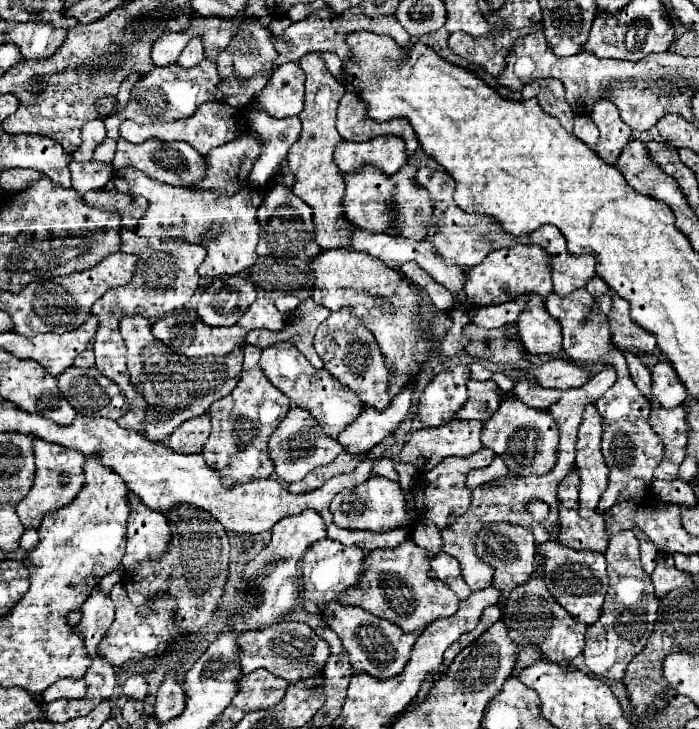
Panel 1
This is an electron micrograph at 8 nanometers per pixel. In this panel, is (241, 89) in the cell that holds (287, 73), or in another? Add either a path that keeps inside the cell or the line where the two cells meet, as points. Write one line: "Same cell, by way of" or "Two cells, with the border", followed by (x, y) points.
Two cells, with the border (241, 110), (242, 107), (249, 105), (251, 103), (251, 100), (261, 90), (263, 90), (263, 88), (267, 85), (268, 77)

